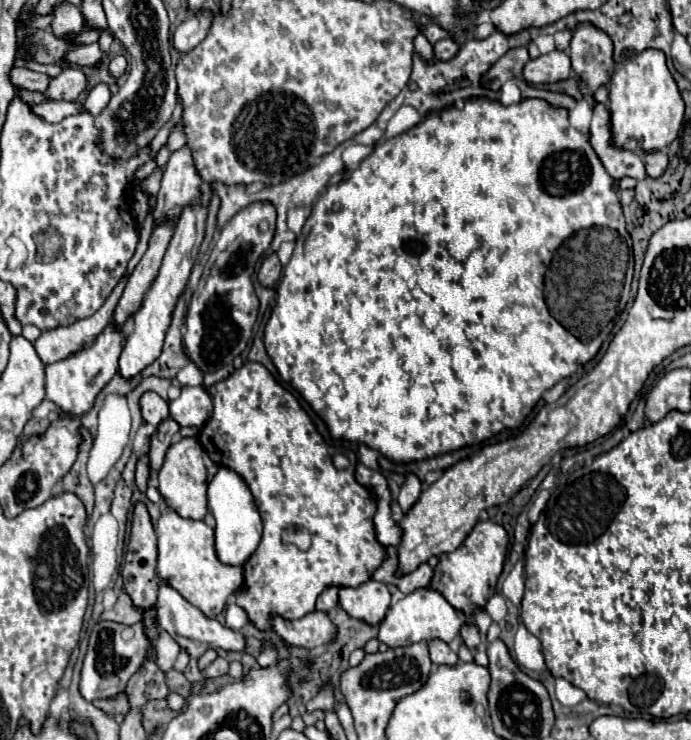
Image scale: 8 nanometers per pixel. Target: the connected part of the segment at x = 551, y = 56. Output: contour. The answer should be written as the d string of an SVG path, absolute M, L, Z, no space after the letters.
M554 50L548 54L540 54L534 60L528 60L528 64L522 70L522 76L530 84L546 84L546 82L558 82L562 78L568 78L572 72L568 54L562 50Z

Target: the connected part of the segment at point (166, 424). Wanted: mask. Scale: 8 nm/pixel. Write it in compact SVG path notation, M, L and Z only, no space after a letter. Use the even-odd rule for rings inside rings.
M168 418L164 422L160 422L160 426L156 428L156 432L150 438L150 466L152 466L152 478L156 476L156 472L160 470L162 462L164 462L164 454L168 450L168 446L172 444L174 436L178 434L180 426L176 424L176 420Z

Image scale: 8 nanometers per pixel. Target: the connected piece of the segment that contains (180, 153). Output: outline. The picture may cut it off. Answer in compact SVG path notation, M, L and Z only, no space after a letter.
M188 146L172 152L164 176L162 176L162 188L158 192L158 204L154 218L164 220L168 216L180 216L182 208L188 204L194 204L200 196L198 186L202 178L196 172L196 166L192 164L192 150Z

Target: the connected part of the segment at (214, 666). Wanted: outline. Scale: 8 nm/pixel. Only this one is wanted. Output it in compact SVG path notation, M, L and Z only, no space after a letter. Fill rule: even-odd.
M218 656L202 674L204 676L224 676L224 674L228 674L228 660Z

